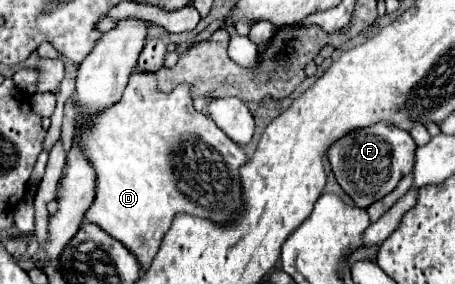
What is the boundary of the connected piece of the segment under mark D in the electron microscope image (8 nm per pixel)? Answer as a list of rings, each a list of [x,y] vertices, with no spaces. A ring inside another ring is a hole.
[[[136,70],[116,104],[96,114],[78,112],[78,104],[72,108],[76,114],[72,142],[82,150],[96,172],[96,198],[86,210],[84,220],[98,224],[104,232],[124,242],[124,246],[134,252],[142,268],[146,268],[156,256],[174,214],[188,212],[214,222],[226,222],[240,208],[238,168],[248,158],[210,116],[194,110],[190,88],[178,86],[172,92],[162,92],[156,90],[154,72]]]

